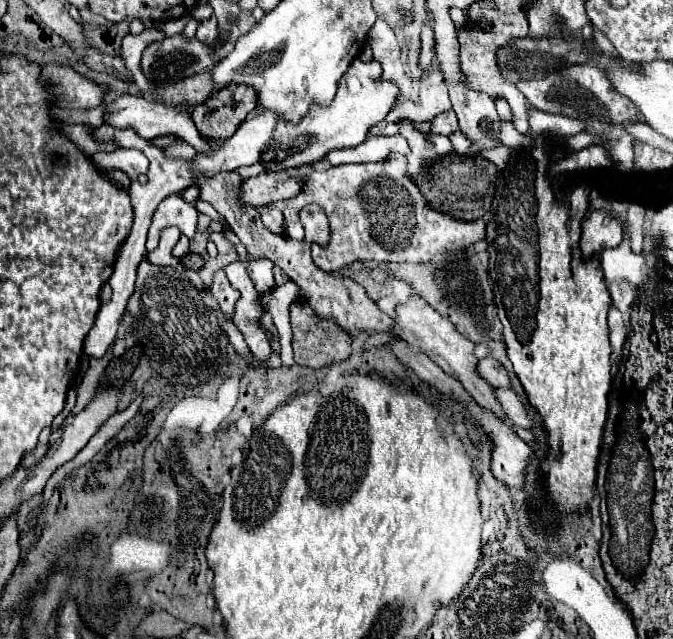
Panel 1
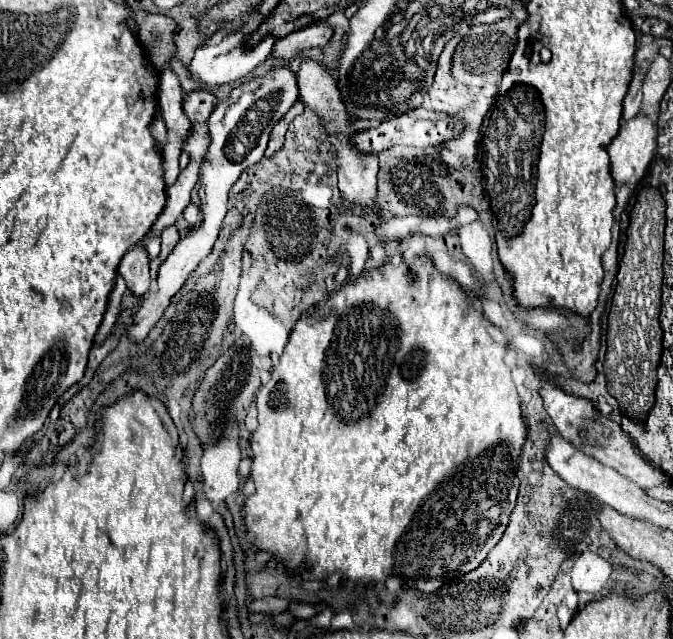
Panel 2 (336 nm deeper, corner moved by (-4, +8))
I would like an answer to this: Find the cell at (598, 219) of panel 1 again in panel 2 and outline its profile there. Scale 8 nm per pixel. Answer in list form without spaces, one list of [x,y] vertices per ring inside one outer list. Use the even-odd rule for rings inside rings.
[[[642,111],[620,125],[618,135],[608,145],[616,183],[636,185],[646,175],[656,151],[656,133],[656,125]]]

